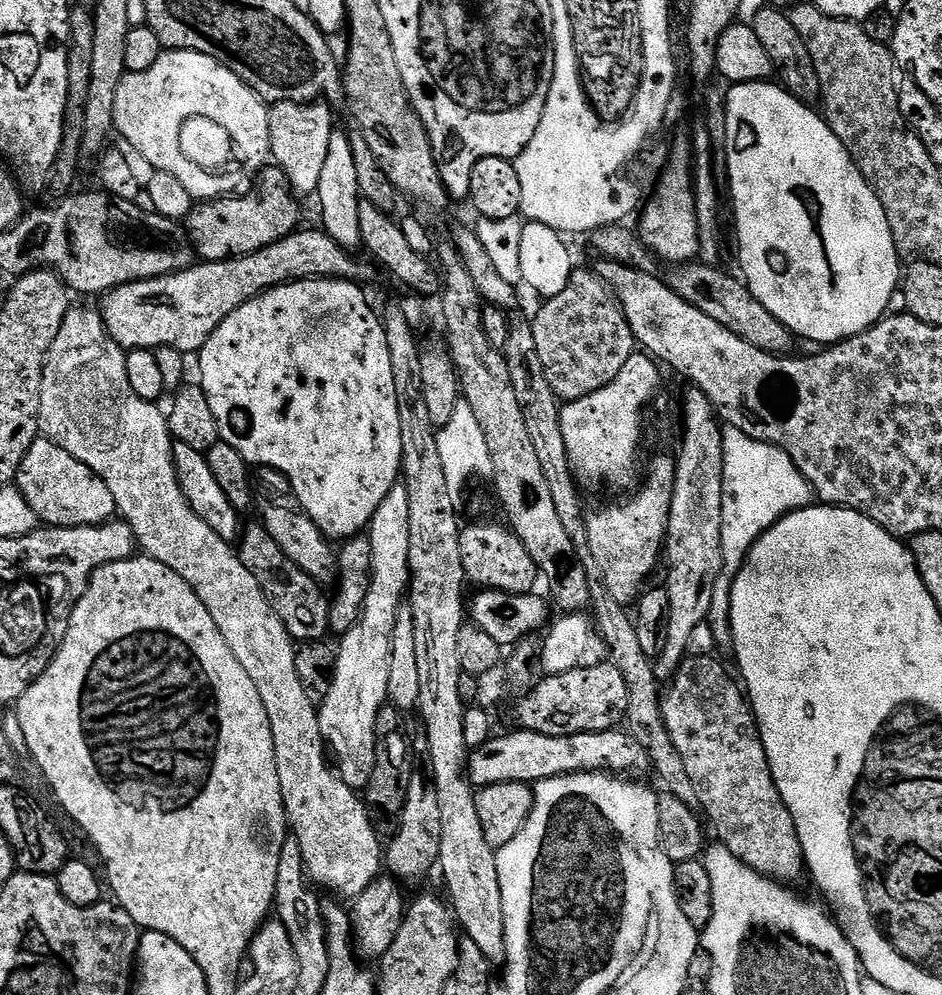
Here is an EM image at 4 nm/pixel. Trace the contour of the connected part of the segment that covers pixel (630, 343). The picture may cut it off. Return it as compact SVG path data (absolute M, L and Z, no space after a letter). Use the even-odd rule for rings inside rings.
M577 267L562 294L549 296L541 304L544 305L537 310L536 317L530 320L534 346L537 348L538 362L545 371L545 379L550 382L553 394L561 401L586 398L602 390L602 386L618 378L618 370L626 366L626 358L630 358L637 351L638 345L626 322L622 306L608 288L608 283L601 276L597 276L595 271L588 269L587 272L586 269Z

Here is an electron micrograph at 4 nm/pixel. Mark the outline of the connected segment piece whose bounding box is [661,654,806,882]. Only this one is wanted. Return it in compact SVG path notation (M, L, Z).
M689 655L663 693L661 714L673 744L682 756L683 765L698 794L703 815L716 827L719 843L734 858L750 866L758 874L777 882L792 882L805 871L804 851L798 842L794 818L786 810L778 794L778 786L772 777L770 762L762 746L762 738L756 726L756 717L742 691L741 685L716 660L708 656Z

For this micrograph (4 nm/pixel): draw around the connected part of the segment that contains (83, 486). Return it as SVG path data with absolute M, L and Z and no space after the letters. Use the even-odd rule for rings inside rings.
M38 438L32 443L26 458L22 458L14 484L22 498L30 502L30 510L34 510L37 521L44 526L94 527L111 521L117 515L110 486L106 486L90 466L78 462L74 454L66 454L62 446L47 438Z

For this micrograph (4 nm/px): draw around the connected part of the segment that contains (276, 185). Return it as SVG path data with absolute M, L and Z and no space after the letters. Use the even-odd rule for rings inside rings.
M265 166L258 173L259 180L260 185L253 192L245 191L227 198L205 200L193 207L186 227L192 247L201 261L232 260L235 256L261 252L266 246L291 236L301 227L300 200L283 169ZM244 194L245 196L240 196Z

